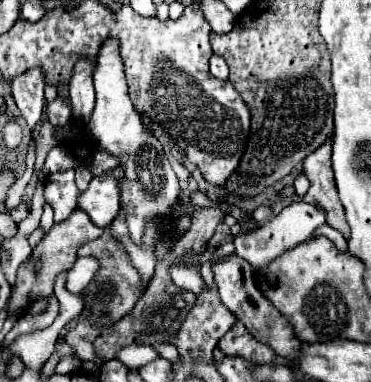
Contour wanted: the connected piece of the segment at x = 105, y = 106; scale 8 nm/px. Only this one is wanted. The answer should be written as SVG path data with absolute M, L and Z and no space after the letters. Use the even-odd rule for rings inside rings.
M106 38L96 56L94 68L94 88L96 88L96 106L88 122L88 134L98 148L104 148L110 154L120 156L120 164L126 168L126 178L120 180L122 188L122 210L128 214L128 230L134 242L142 242L144 234L144 216L170 214L180 200L180 186L176 172L172 170L164 146L154 136L148 136L142 128L140 114L136 112L128 84L124 76L124 64L120 56L120 42L116 38Z

